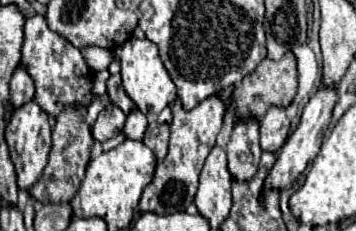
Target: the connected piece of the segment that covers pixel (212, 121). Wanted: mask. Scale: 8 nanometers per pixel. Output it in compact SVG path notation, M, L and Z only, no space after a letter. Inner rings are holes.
M219 93L203 99L191 111L183 109L181 101L173 103L173 123L171 123L169 153L157 165L153 181L143 189L143 195L141 195L141 201L139 201L141 211L151 209L155 213L175 213L175 211L185 211L187 209L187 205L195 197L201 167L203 167L203 163L207 159L207 153L211 151L211 139L217 137L217 133L219 133L219 129L223 125L225 111L227 111L227 105L225 105L225 101L221 99ZM199 137L207 137L207 145Z

